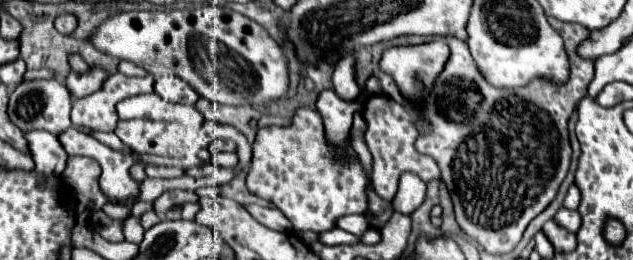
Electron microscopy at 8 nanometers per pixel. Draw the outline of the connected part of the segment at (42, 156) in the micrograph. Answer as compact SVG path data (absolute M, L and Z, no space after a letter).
M31 130L31 132L25 132L25 140L27 140L37 172L59 176L65 170L67 156L61 144L57 144L57 136L45 130Z

